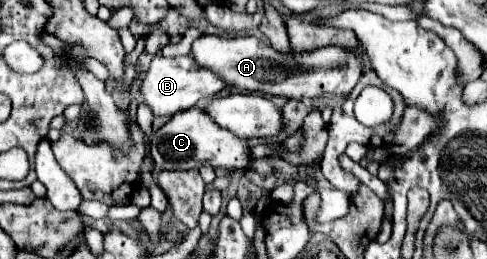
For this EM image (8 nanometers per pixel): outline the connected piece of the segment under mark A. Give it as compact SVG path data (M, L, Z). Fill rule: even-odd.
M199 36L191 46L191 58L203 70L219 74L227 86L235 86L247 92L267 92L285 98L297 98L305 106L317 110L341 106L363 70L353 52L337 46L327 46L307 54L279 54L275 48L253 36Z

